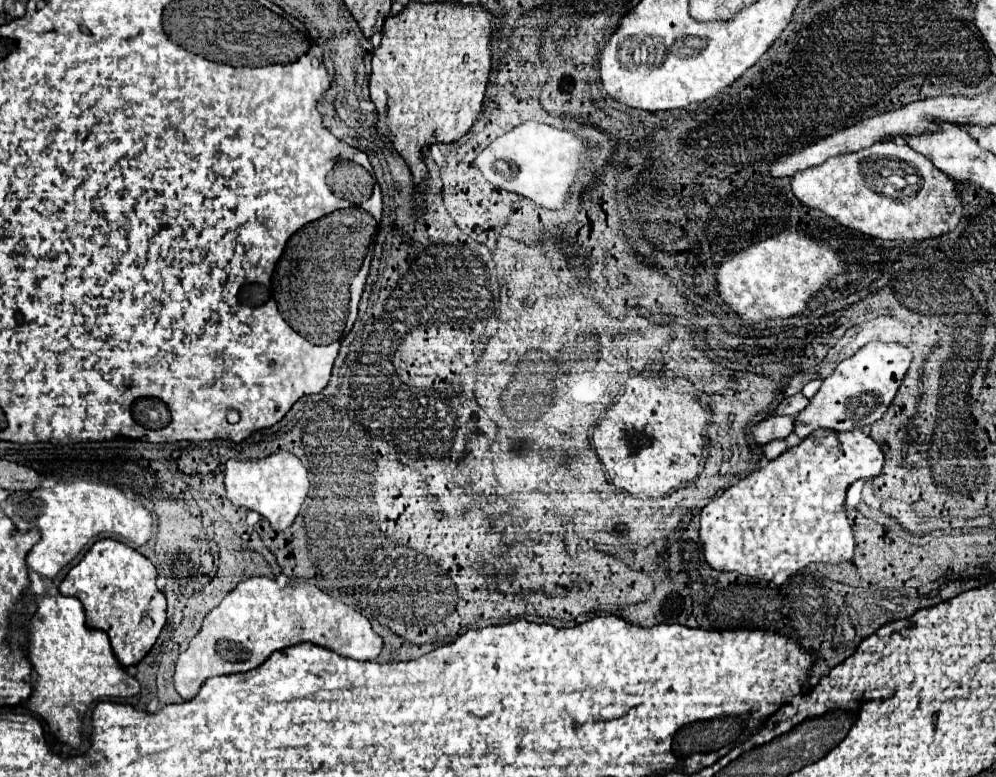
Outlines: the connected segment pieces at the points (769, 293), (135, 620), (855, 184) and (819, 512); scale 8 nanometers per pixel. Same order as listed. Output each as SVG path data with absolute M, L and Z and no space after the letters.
M786 230L776 234L776 238L758 242L756 246L750 246L748 250L740 250L732 258L724 260L716 272L716 280L718 280L720 296L736 314L740 314L746 322L762 322L766 318L788 318L788 316L800 314L808 304L810 296L820 292L832 276L844 270L846 270L844 260L836 252L832 252L826 244L814 242L802 230L796 230L796 232Z
M102 538L92 544L84 558L70 568L60 584L60 592L76 596L86 612L86 624L110 636L112 650L122 666L138 664L156 644L166 624L166 598L156 586L156 568L138 550L124 542Z
M894 140L876 142L876 146L852 152L848 156L828 158L820 166L796 172L792 176L792 192L802 204L822 210L842 226L880 240L924 240L942 236L954 230L962 216L962 204L954 190L954 182L928 158L916 154L908 144L896 144Z
M820 428L812 432L798 446L766 462L766 466L726 488L720 498L710 500L702 508L700 538L704 544L706 562L714 570L734 570L744 576L784 584L788 576L812 562L838 564L850 560L854 552L854 534L844 508L846 490L858 478L878 476L882 466L884 452L880 450L880 444L862 428L852 428L848 432Z

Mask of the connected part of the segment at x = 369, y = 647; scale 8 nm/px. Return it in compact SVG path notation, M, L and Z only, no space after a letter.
M252 576L244 582L238 582L234 590L230 590L218 606L214 606L202 620L200 632L192 638L190 646L180 654L174 674L174 686L176 692L182 696L182 700L194 698L198 694L200 686L210 676L220 674L232 674L232 672L246 672L256 666L260 666L272 652L300 644L300 642L314 642L320 646L326 646L334 650L340 656L354 658L354 660L374 660L378 658L382 650L382 638L372 630L370 620L362 616L358 610L334 600L326 592L322 592L314 584L288 584L284 588L278 588L274 580Z

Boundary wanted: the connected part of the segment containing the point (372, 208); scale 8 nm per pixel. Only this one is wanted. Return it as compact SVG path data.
M374 184L374 190L372 190L372 196L363 202L360 207L367 212L370 212L377 222L380 222L383 215L383 202L382 202L382 190L378 184Z

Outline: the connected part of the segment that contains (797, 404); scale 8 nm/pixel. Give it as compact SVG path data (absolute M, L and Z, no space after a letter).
M798 392L798 394L794 394L794 396L788 396L788 398L784 398L782 402L780 402L780 406L772 412L774 416L776 414L792 414L792 416L796 416L798 412L802 412L806 406L808 406L808 398L802 394L802 392Z

